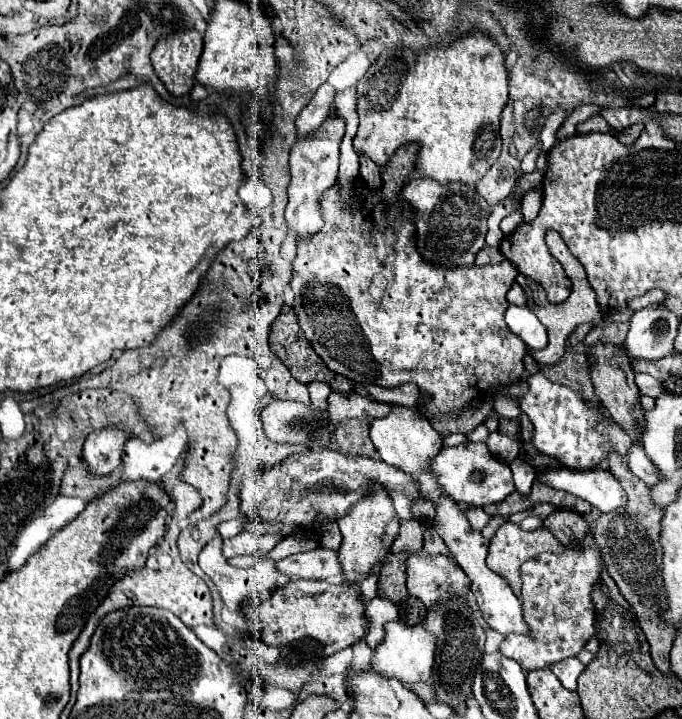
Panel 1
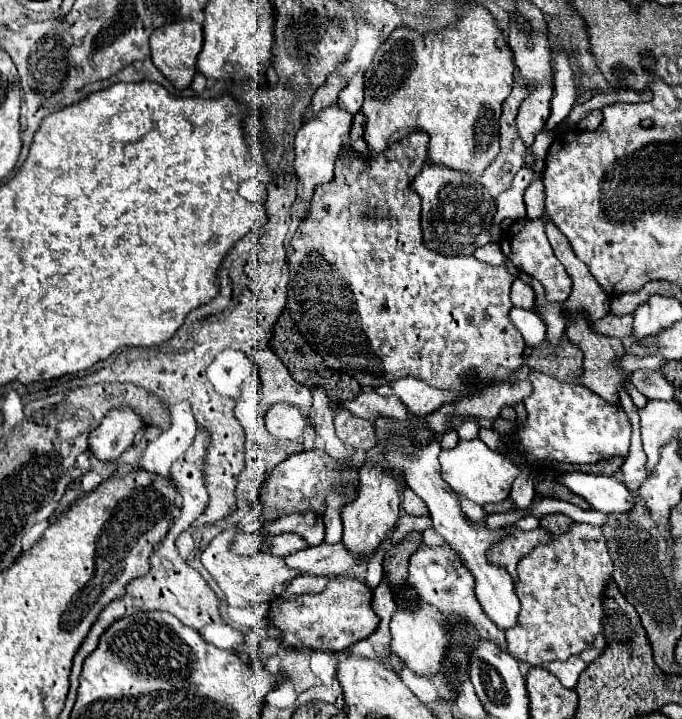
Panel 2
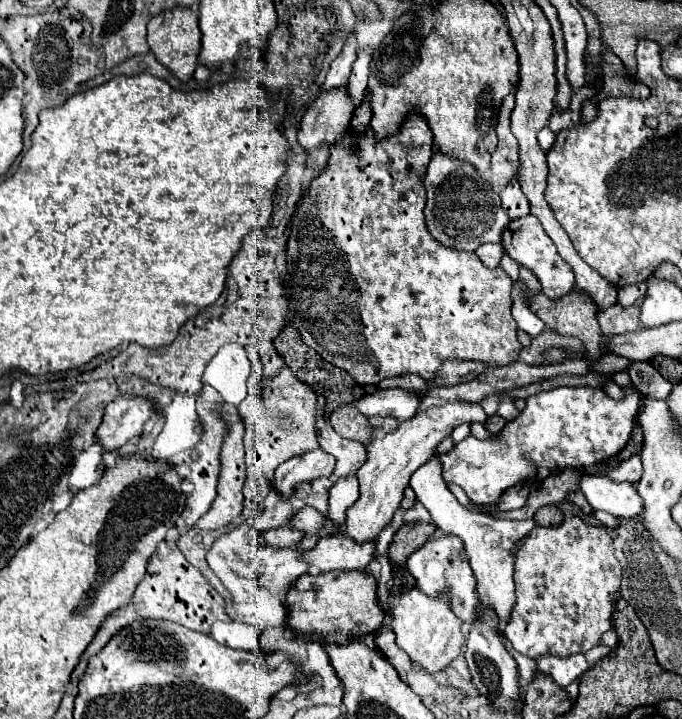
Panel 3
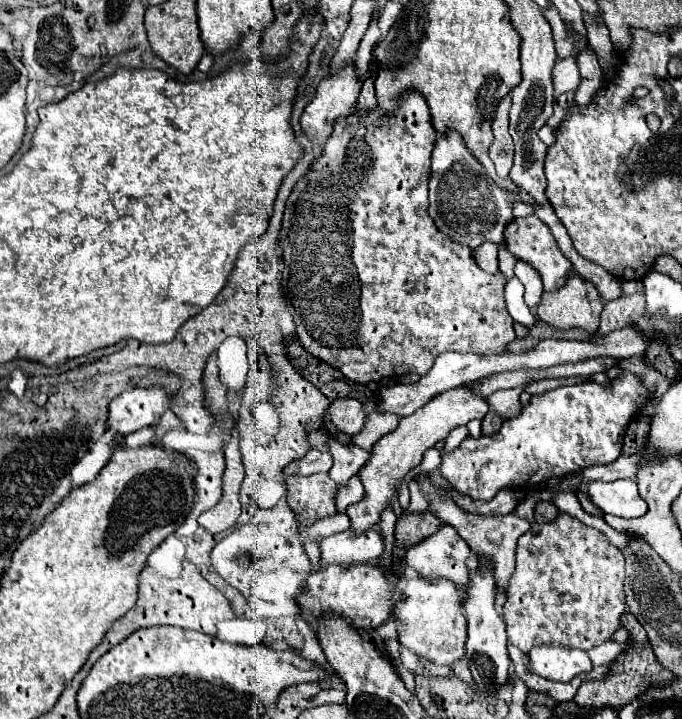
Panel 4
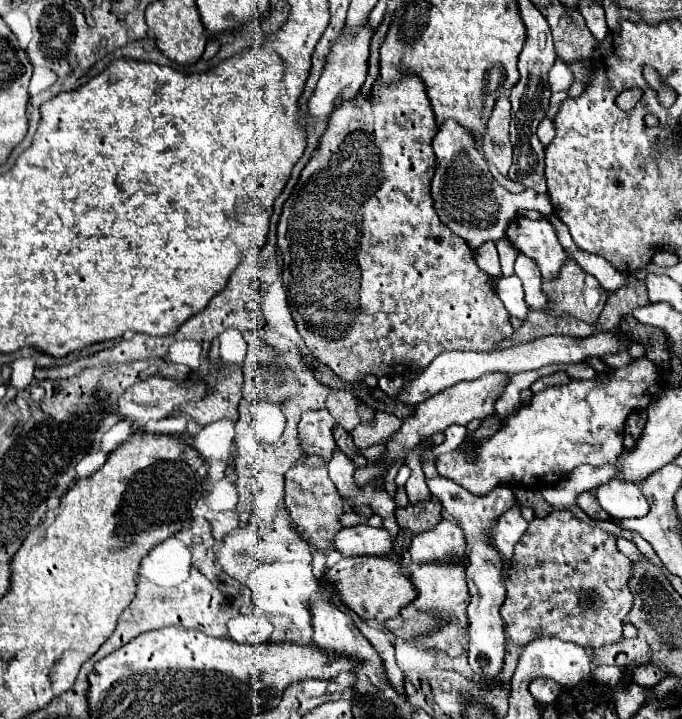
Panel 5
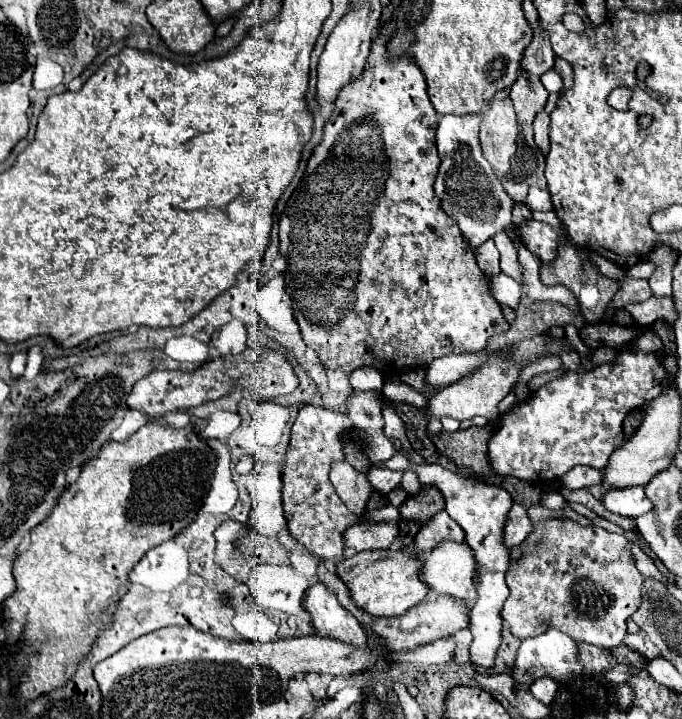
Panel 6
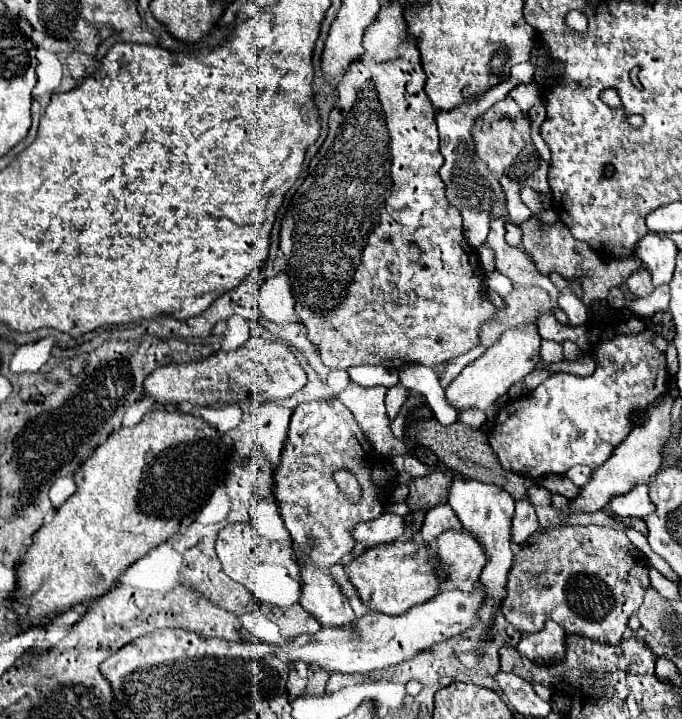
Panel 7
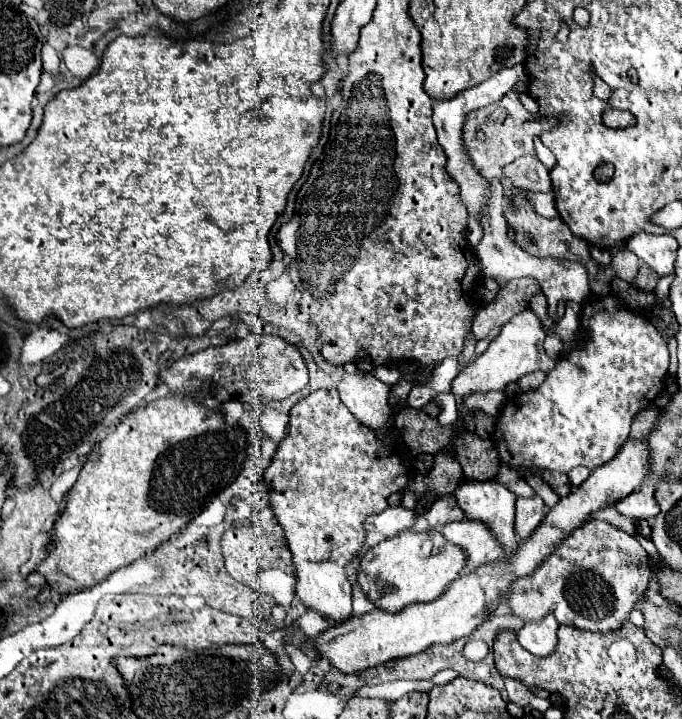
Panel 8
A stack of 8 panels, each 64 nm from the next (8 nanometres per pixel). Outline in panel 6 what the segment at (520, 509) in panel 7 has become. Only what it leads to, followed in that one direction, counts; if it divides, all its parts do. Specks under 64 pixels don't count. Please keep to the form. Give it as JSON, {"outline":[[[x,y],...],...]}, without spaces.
{"outline":[[[514,504],[508,512],[508,520],[504,524],[504,544],[506,548],[514,548],[520,544],[532,530],[532,522],[526,516],[526,508],[522,504]]]}

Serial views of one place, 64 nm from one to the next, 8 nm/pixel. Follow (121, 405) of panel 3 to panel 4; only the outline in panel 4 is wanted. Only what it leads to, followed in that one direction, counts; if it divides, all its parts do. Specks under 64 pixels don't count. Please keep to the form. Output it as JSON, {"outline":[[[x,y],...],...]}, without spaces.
{"outline":[[[132,388],[116,396],[108,406],[106,430],[114,430],[118,438],[150,426],[170,404],[162,388]]]}

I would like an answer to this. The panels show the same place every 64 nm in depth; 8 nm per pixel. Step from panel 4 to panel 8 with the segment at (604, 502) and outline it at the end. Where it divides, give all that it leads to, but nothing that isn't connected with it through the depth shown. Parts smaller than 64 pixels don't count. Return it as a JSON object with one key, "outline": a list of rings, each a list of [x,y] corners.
{"outline":[[[644,482],[638,490],[634,490],[632,494],[628,494],[626,498],[618,500],[618,504],[614,504],[616,510],[628,518],[654,518],[660,508],[658,502],[654,500],[654,484],[652,482]]]}

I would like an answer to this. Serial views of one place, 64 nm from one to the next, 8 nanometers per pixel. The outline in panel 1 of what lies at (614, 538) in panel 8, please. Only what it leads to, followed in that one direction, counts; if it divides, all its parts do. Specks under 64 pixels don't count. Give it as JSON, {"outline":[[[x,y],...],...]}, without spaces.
{"outline":[[[588,536],[580,548],[564,548],[564,554],[560,556],[544,552],[526,560],[520,568],[522,610],[532,638],[506,636],[498,652],[516,660],[528,672],[576,656],[590,636],[594,636],[594,606],[590,602],[590,590],[598,582],[600,566],[602,554],[592,536]]]}

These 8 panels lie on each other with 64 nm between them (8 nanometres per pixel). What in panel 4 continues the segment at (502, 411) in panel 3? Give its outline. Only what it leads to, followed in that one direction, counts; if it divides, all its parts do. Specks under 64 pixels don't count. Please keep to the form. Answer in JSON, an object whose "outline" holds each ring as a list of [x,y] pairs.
{"outline":[[[524,386],[520,388],[512,388],[512,390],[498,390],[494,394],[488,396],[488,404],[492,410],[496,410],[504,420],[510,420],[514,416],[520,414],[522,406],[520,406],[520,394],[522,394]]]}

